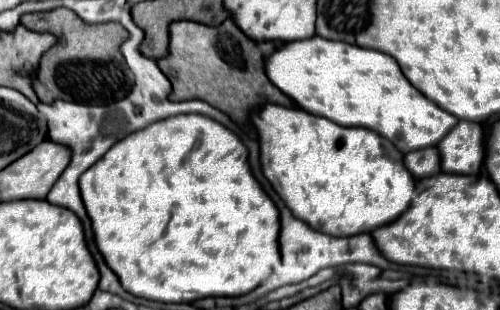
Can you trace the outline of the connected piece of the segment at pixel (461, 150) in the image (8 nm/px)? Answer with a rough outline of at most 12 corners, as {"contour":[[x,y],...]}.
{"contour":[[460,120],[438,144],[450,174],[478,174],[480,124]]}

